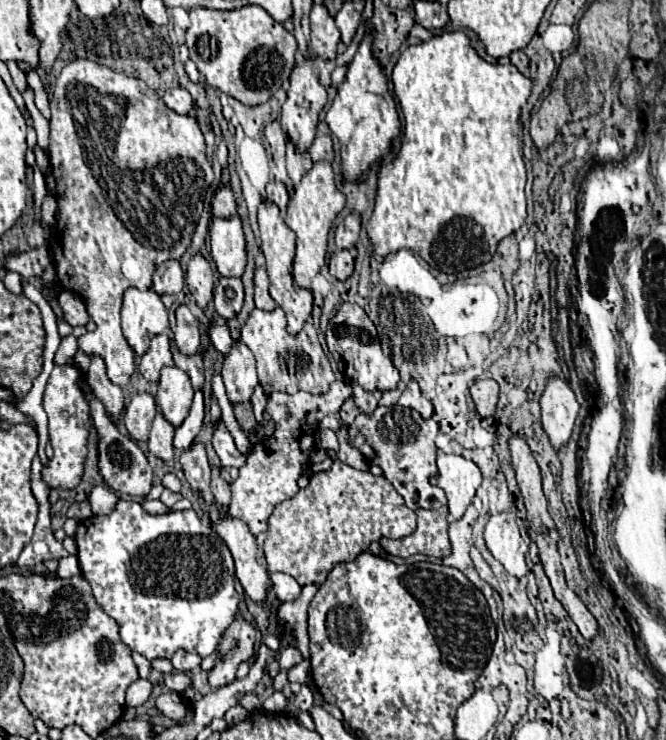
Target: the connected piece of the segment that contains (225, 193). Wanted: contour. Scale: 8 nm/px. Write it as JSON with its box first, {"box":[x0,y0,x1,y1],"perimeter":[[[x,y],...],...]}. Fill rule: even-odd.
{"box":[211,187,236,219],"perimeter":[[[230,187],[218,189],[212,199],[211,206],[214,217],[224,217],[224,219],[228,219],[230,215],[236,215],[236,201],[234,201],[232,189],[230,189]]]}

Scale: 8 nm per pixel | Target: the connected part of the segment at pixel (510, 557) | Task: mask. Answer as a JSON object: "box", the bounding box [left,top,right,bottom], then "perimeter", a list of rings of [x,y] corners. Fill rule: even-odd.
{"box":[484,511,528,579],"perimeter":[[[512,511],[492,515],[484,529],[484,539],[490,553],[506,567],[508,573],[518,579],[526,575],[528,567],[520,549],[520,529]]]}

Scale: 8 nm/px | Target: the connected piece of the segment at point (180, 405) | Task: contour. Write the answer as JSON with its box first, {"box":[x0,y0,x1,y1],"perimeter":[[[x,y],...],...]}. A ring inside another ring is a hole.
{"box":[158,367,194,427],"perimeter":[[[164,367],[160,371],[160,381],[158,381],[158,407],[164,419],[172,427],[180,427],[182,421],[190,413],[194,389],[190,385],[188,375],[178,369],[178,367]]]}

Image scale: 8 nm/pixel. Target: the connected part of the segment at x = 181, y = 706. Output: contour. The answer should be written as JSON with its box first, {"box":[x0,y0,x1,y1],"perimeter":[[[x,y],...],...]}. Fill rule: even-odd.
{"box":[156,693,190,721],"perimeter":[[[164,693],[164,695],[160,695],[160,697],[156,699],[156,707],[158,707],[166,717],[170,717],[170,719],[174,719],[174,721],[182,721],[182,719],[188,715],[188,711],[190,711],[190,707],[186,705],[186,701],[184,701],[182,695],[178,695],[178,693]]]}

